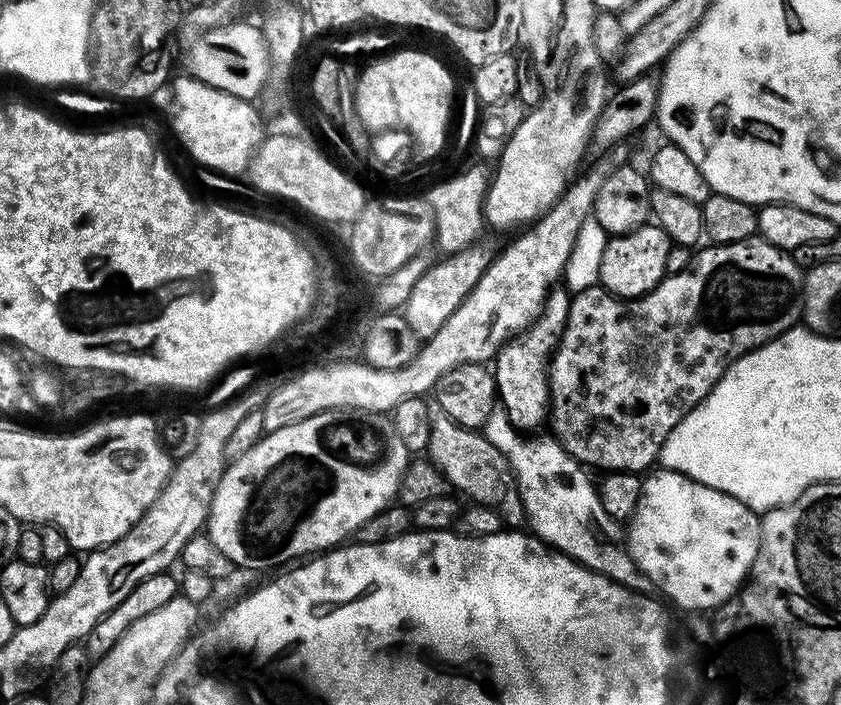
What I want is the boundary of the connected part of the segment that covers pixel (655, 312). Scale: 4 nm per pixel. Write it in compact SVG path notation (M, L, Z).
M759 234L742 242L713 243L708 247L712 248L701 247L695 253L697 256L688 268L665 275L649 291L652 292L649 296L640 294L627 300L612 295L603 286L595 286L571 297L568 325L550 356L550 432L581 464L637 474L651 469L659 461L670 430L711 392L708 376L696 380L696 376L684 372L684 368L692 368L692 360L676 364L676 356L672 356L672 348L676 348L672 332L746 332L746 336L750 336L748 332L774 332L780 336L801 323L805 269L796 265L791 251L766 242Z

